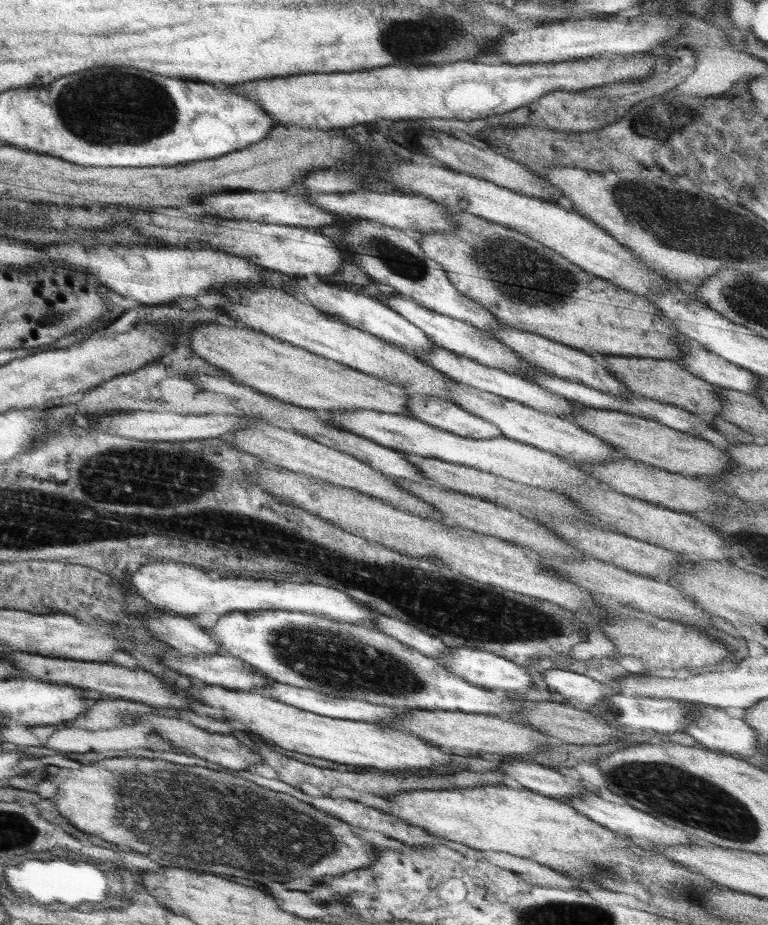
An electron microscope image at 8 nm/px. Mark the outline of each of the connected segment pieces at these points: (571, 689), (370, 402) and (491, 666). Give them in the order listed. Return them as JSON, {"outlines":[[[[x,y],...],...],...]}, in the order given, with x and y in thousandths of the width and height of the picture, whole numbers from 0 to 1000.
{"outlines":[[[[714,724],[707,729],[717,747],[728,748],[737,756],[750,756],[763,761],[781,761],[799,748],[794,743],[750,724]]],[[[284,349],[254,352],[247,361],[247,375],[251,382],[273,391],[283,398],[294,400],[294,406],[305,406],[307,413],[361,430],[370,436],[398,442],[423,442],[424,444],[488,444],[512,446],[535,451],[533,448],[533,428],[530,422],[500,410],[471,402],[439,389],[404,381],[393,375],[374,371],[318,352],[297,354]]],[[[586,698],[583,707],[570,711],[570,716],[583,725],[609,734],[609,737],[633,744],[633,746],[639,745],[642,748],[648,748],[648,750],[656,750],[656,752],[659,747],[663,746],[681,750],[693,742],[693,733],[682,722],[684,720],[671,718],[659,710],[635,704],[617,701],[590,701]]]]}

